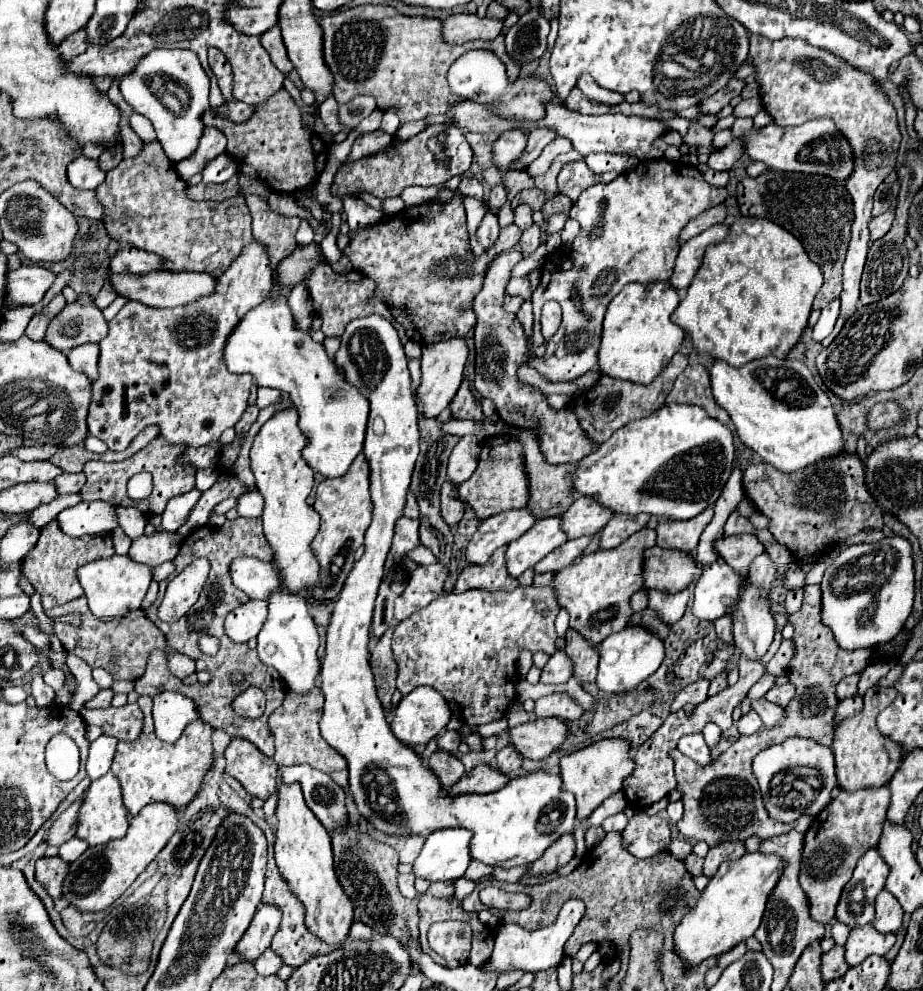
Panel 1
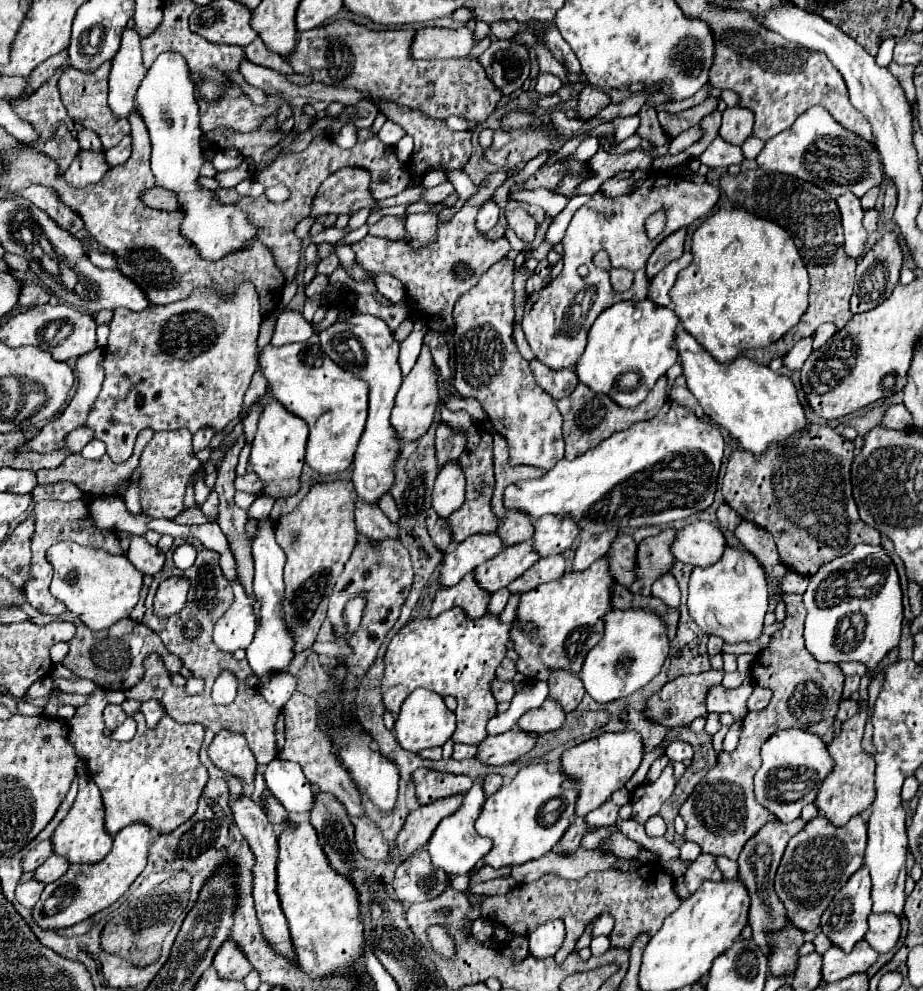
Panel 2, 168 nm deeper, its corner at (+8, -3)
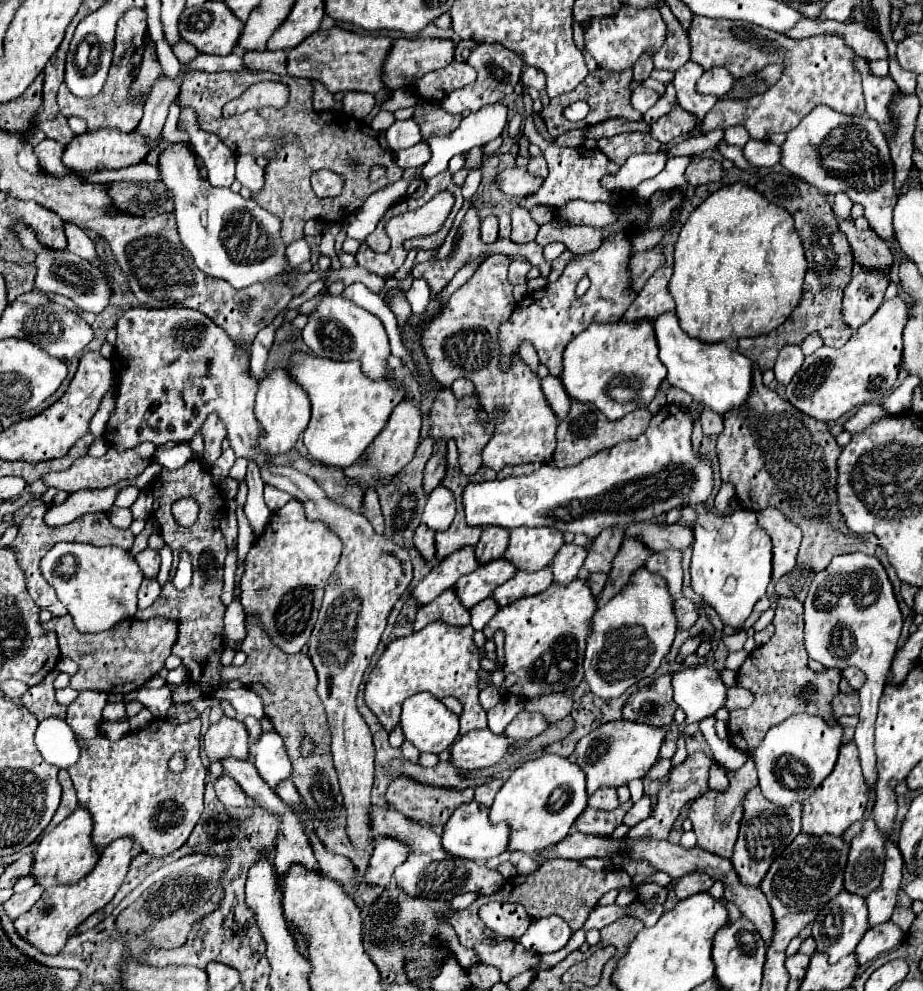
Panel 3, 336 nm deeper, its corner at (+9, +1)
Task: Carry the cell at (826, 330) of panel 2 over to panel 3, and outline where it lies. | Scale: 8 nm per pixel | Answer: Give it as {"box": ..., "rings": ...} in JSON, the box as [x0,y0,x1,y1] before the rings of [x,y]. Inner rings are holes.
{"box":[801,332,823,356],"rings":[[[819,332],[809,334],[809,336],[803,340],[803,344],[801,344],[801,348],[803,348],[803,354],[805,354],[805,356],[813,354],[813,352],[815,352],[817,348],[821,348],[821,346],[823,346],[823,340],[821,340]]]}

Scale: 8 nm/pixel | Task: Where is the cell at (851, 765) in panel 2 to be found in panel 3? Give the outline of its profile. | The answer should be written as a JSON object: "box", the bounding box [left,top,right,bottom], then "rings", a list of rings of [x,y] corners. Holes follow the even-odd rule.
{"box":[803,740,869,836],"rings":[[[851,740],[841,746],[839,758],[837,758],[837,764],[835,764],[831,776],[827,776],[827,780],[823,780],[823,784],[803,802],[803,832],[805,834],[841,836],[853,822],[861,820],[867,800],[869,800],[867,782],[861,772],[855,740]]]}

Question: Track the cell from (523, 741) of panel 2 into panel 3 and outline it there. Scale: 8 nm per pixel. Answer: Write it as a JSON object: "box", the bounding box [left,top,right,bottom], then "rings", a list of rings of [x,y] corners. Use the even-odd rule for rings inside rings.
{"box":[451,728,511,770],"rings":[[[489,728],[473,730],[453,742],[451,760],[461,770],[479,770],[497,764],[509,746],[511,742],[503,734],[493,734]]]}

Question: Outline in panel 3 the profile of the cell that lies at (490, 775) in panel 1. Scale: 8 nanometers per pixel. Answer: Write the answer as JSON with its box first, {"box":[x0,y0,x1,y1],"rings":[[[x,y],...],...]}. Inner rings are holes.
{"box":[365,836,411,888],"rings":[[[383,836],[373,850],[373,858],[365,874],[367,882],[381,886],[381,888],[387,886],[391,882],[393,870],[407,860],[409,852],[411,848],[405,842],[395,840],[393,836]]]}

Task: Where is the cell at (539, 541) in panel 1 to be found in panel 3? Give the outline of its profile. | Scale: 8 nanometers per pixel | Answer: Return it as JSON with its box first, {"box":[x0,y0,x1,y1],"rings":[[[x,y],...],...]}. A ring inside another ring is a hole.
{"box":[453,558,517,608],"rings":[[[497,558],[497,560],[491,560],[489,564],[483,564],[475,572],[459,578],[453,588],[457,590],[461,604],[471,608],[477,602],[489,598],[497,586],[501,586],[503,582],[507,582],[515,574],[517,574],[517,568],[511,566],[509,560]]]}

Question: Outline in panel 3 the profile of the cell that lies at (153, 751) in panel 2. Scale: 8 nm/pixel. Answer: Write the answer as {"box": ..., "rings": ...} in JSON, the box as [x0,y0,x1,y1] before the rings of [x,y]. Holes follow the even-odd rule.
{"box":[67,690,207,856],"rings":[[[83,690],[67,708],[67,724],[73,728],[81,748],[81,756],[77,764],[69,768],[69,774],[79,804],[93,816],[93,842],[97,850],[103,850],[113,840],[131,836],[151,856],[167,856],[187,840],[203,812],[207,770],[199,758],[201,720],[193,718],[175,724],[167,718],[155,718],[147,728],[109,742],[99,732],[107,696],[105,692]],[[83,710],[85,722],[81,718]],[[179,752],[185,752],[185,770],[171,772],[169,760]]]}

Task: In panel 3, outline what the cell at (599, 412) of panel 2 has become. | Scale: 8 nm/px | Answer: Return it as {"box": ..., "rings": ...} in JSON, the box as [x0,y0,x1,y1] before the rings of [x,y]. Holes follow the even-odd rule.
{"box":[553,400,651,466],"rings":[[[571,400],[571,410],[569,414],[559,422],[557,426],[557,450],[553,454],[553,464],[557,466],[573,466],[579,464],[581,460],[585,460],[587,456],[603,450],[603,448],[611,448],[623,440],[631,440],[639,434],[645,432],[649,420],[651,420],[651,412],[647,408],[639,408],[631,414],[627,414],[625,418],[611,422],[605,418],[603,412],[599,412],[591,402],[579,402],[579,400]]]}

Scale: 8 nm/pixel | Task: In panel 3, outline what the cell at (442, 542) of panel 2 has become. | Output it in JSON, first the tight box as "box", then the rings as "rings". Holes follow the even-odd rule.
{"box":[413,524,435,564],"rings":[[[419,524],[413,536],[413,542],[417,546],[417,550],[423,554],[425,560],[429,560],[429,564],[433,564],[435,560],[435,532],[431,528],[427,528],[425,524]]]}

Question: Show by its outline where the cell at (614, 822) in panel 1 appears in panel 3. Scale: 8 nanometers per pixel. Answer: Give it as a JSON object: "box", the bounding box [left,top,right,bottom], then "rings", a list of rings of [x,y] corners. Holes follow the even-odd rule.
{"box":[589,788,619,810],"rings":[[[599,788],[599,792],[589,796],[589,806],[595,810],[615,810],[619,806],[615,788]]]}

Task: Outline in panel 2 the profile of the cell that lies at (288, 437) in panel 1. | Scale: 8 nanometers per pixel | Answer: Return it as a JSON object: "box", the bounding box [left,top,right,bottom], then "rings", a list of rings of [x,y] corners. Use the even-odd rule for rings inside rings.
{"box":[250,400,308,498],"rings":[[[270,400],[258,420],[256,438],[250,452],[250,468],[264,480],[264,492],[272,498],[286,498],[296,494],[300,488],[300,474],[304,466],[306,454],[306,440],[308,440],[308,426],[302,418],[288,412],[278,400]]]}

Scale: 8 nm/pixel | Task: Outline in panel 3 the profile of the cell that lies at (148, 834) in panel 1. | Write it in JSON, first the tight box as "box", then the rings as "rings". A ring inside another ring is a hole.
{"box":[15,838,133,954],"rings":[[[119,838],[119,840],[111,842],[107,848],[103,848],[101,858],[91,874],[87,874],[85,878],[81,878],[75,884],[57,884],[57,886],[47,888],[43,892],[43,896],[37,900],[37,904],[27,914],[23,914],[15,920],[17,932],[25,940],[29,940],[37,948],[41,948],[43,952],[57,954],[63,948],[63,942],[67,942],[71,932],[85,918],[89,918],[93,912],[97,912],[99,908],[103,908],[105,904],[109,904],[113,900],[113,896],[117,894],[117,890],[121,888],[121,884],[129,872],[129,866],[133,860],[131,848],[133,848],[131,838]]]}

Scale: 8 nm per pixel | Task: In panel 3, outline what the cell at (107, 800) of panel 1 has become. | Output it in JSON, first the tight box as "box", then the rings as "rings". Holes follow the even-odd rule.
{"box":[31,806,99,888],"rings":[[[77,806],[61,824],[57,824],[51,832],[45,832],[41,836],[41,842],[35,850],[35,864],[31,876],[35,876],[43,888],[55,884],[73,884],[83,876],[87,876],[99,860],[99,852],[91,840],[91,832],[93,832],[93,818],[89,810]]]}

